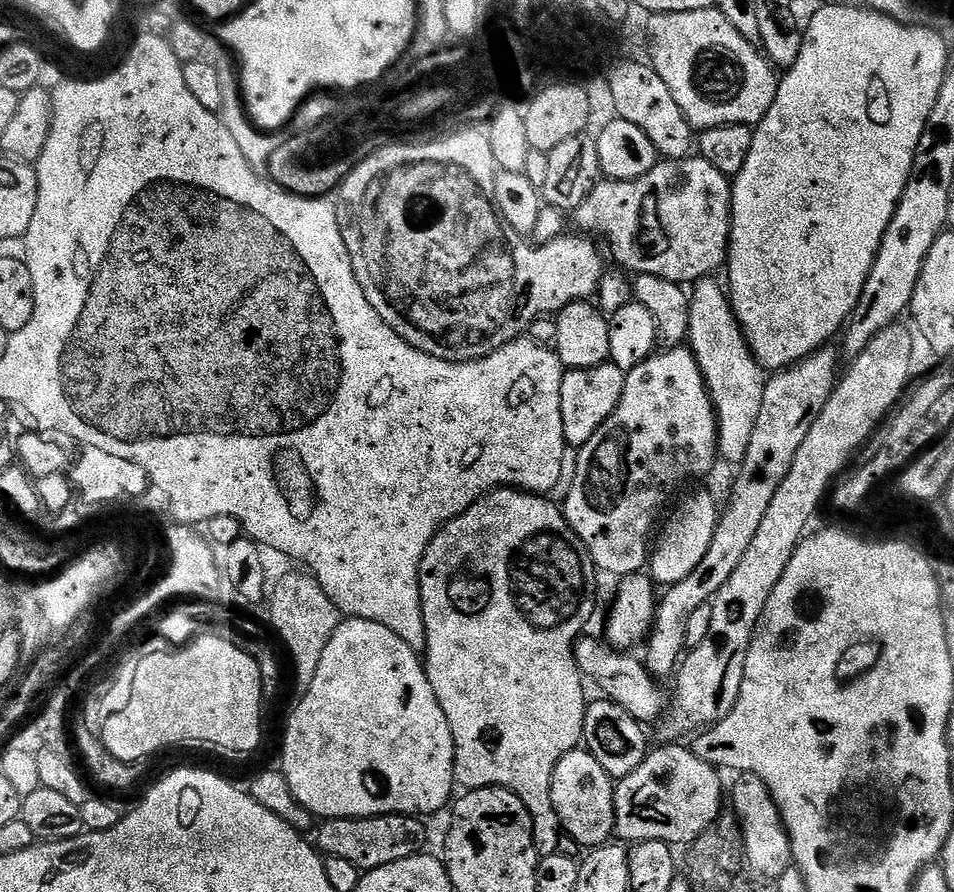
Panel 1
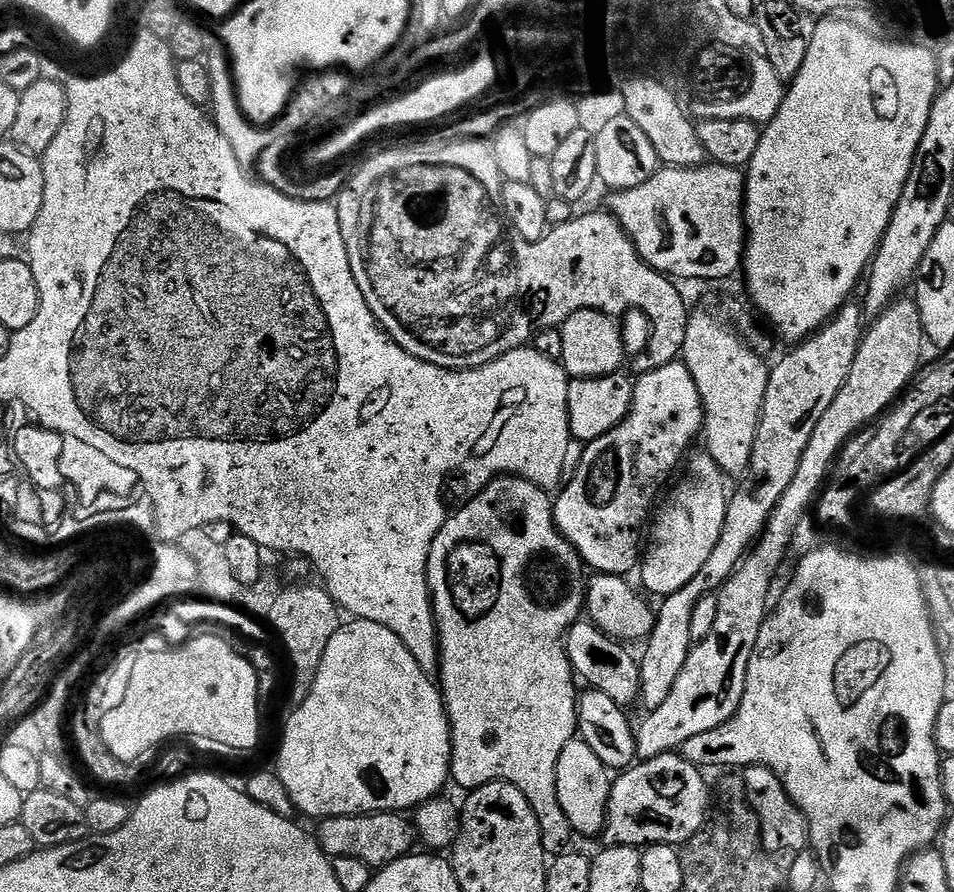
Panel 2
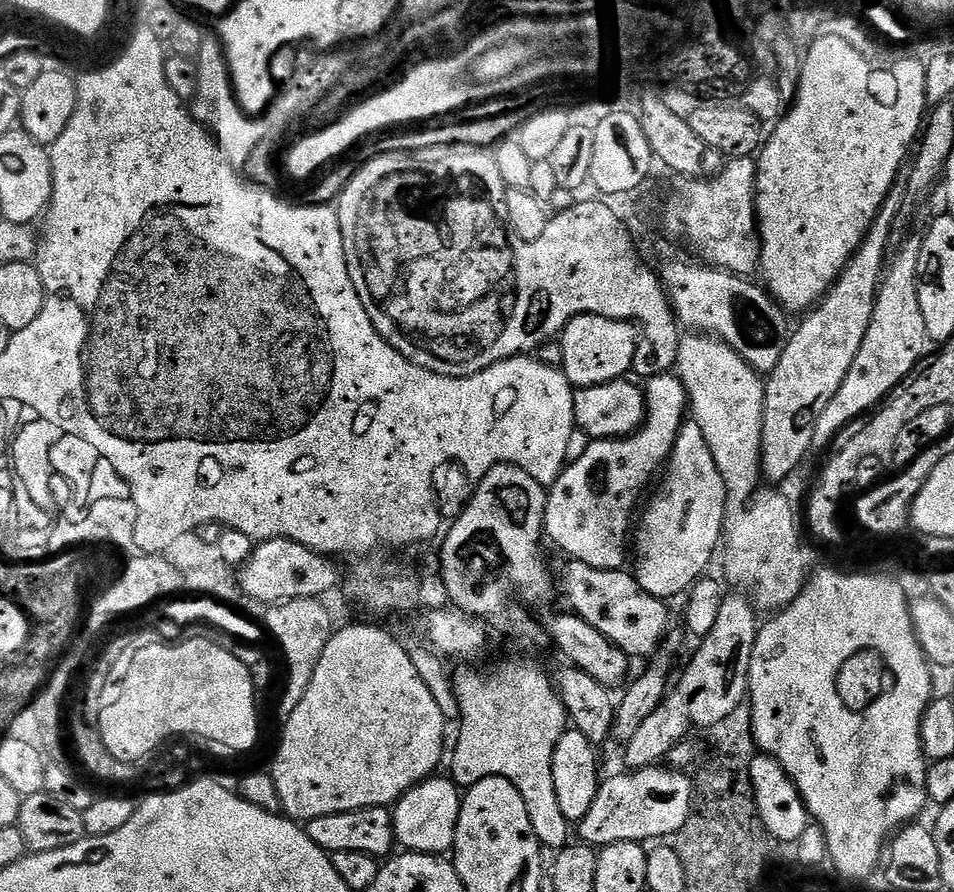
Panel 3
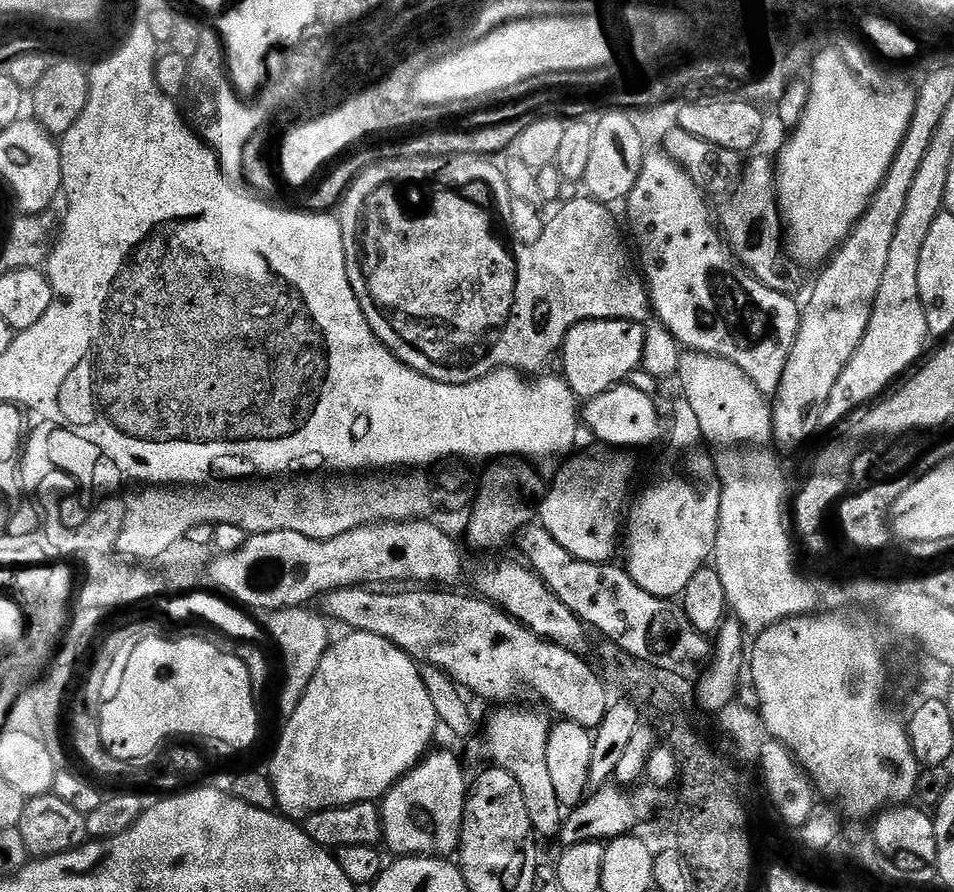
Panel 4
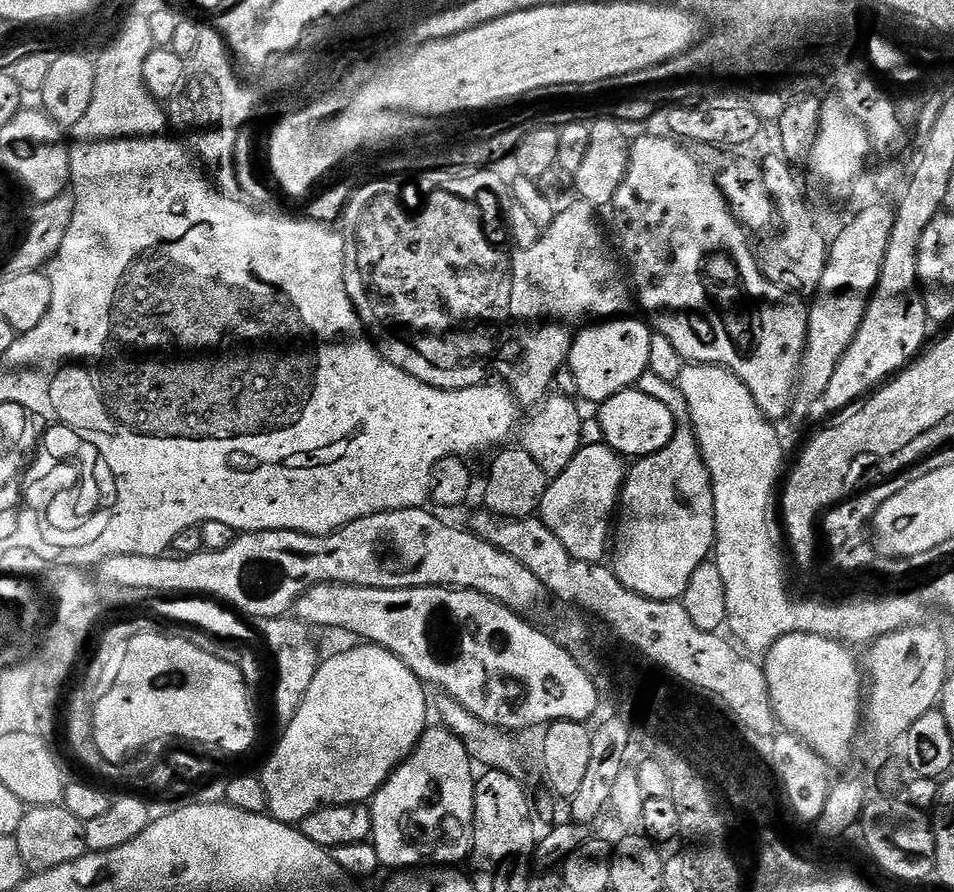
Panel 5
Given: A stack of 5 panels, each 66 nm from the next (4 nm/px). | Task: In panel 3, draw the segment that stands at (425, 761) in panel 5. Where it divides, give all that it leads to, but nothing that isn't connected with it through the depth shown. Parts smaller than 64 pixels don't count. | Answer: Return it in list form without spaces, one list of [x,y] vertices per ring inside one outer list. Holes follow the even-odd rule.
[[[429,778],[416,784],[401,800],[396,801],[392,821],[396,827],[396,842],[401,849],[425,854],[453,851],[462,792],[451,779],[436,779]]]

